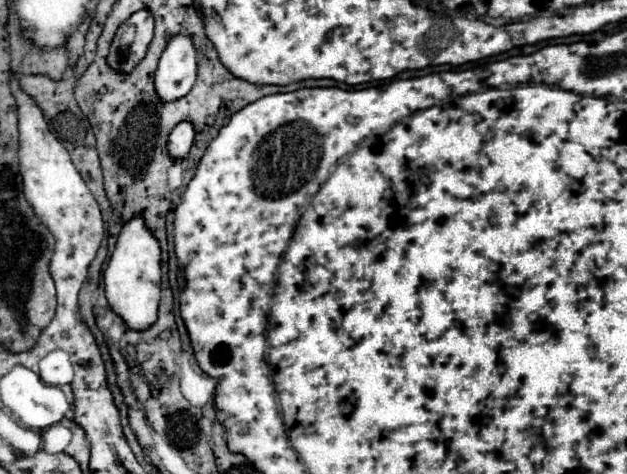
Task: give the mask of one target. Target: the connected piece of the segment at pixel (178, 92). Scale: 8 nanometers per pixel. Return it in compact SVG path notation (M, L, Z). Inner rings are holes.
M173 35L161 55L155 89L163 101L187 95L197 77L197 51L189 35Z

